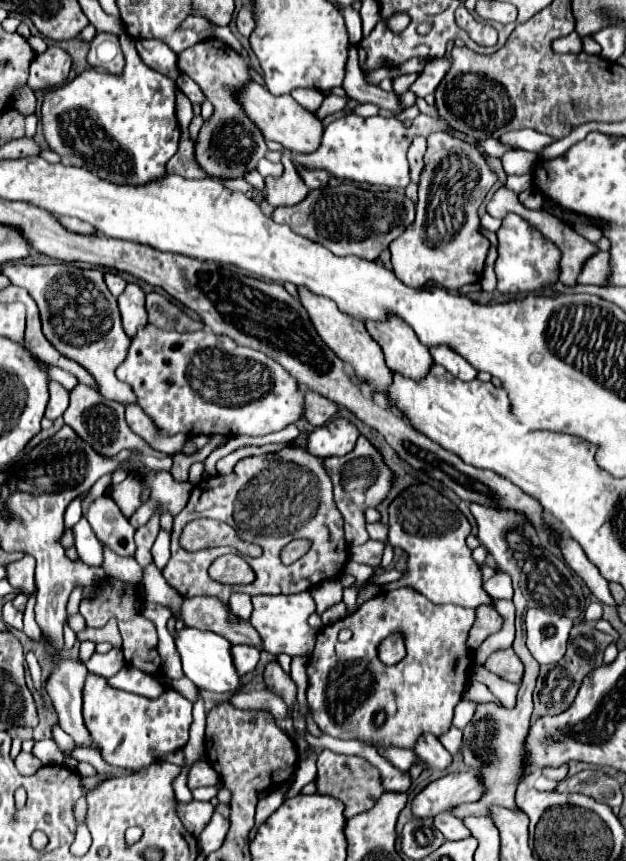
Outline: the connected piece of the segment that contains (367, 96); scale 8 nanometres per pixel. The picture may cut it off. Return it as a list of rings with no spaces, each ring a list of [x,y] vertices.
[[[349,45],[349,57],[347,57],[347,75],[343,81],[343,89],[349,97],[361,101],[361,103],[375,103],[383,109],[389,109],[393,113],[399,113],[399,101],[395,93],[383,91],[379,85],[371,85],[363,79],[363,73],[359,67],[355,67],[357,61],[357,45]]]

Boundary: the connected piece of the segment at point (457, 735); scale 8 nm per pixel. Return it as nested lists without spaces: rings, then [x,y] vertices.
[[[451,727],[447,733],[443,733],[441,737],[441,743],[445,745],[445,749],[453,755],[453,753],[457,753],[459,751],[459,747],[461,747],[461,739],[463,739],[463,731],[461,729],[457,729],[457,727]]]

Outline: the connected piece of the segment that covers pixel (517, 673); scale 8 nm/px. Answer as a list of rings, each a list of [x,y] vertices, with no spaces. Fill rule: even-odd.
[[[499,649],[497,653],[493,653],[487,659],[485,667],[491,673],[495,673],[495,675],[503,677],[505,681],[511,681],[511,683],[521,683],[521,679],[523,679],[523,663],[515,655],[513,649]]]

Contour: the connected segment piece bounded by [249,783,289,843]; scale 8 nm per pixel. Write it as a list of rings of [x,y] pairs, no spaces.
[[[289,783],[283,787],[283,789],[279,789],[279,791],[273,791],[273,793],[269,793],[265,799],[261,799],[259,801],[259,805],[257,805],[257,815],[255,815],[255,827],[253,827],[253,831],[249,833],[249,843],[251,843],[251,839],[253,839],[253,835],[255,835],[255,831],[257,831],[257,827],[283,803],[283,795],[285,795],[285,791],[287,791],[287,787],[289,787]]]

